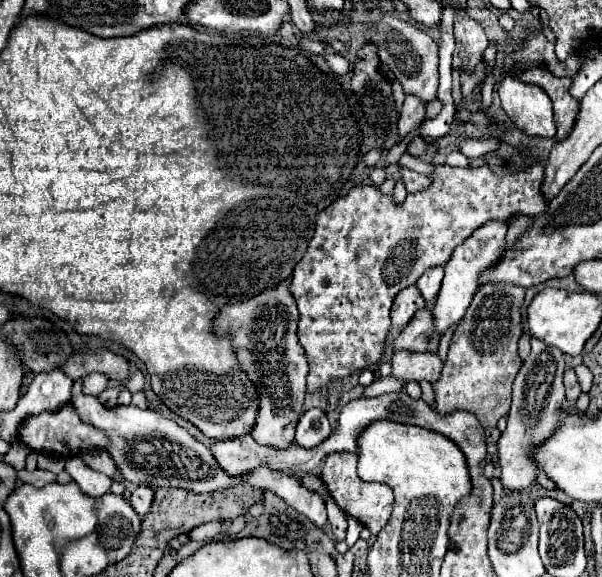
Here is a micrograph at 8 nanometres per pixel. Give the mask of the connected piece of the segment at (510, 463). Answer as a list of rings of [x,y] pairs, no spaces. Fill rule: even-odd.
[[[532,338],[532,352],[522,364],[516,380],[514,380],[514,394],[512,394],[512,408],[508,414],[508,426],[498,440],[498,454],[500,454],[500,468],[502,468],[502,486],[508,492],[524,492],[528,490],[538,474],[538,466],[530,460],[530,452],[534,444],[544,442],[560,422],[560,408],[566,400],[564,396],[564,354],[542,340]]]

